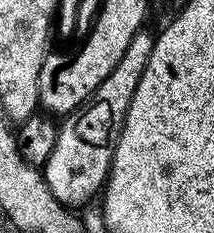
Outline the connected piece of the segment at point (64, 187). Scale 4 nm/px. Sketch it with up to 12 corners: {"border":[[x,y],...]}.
{"border":[[156,36],[118,66],[58,127],[44,181],[59,204],[103,189]]}

